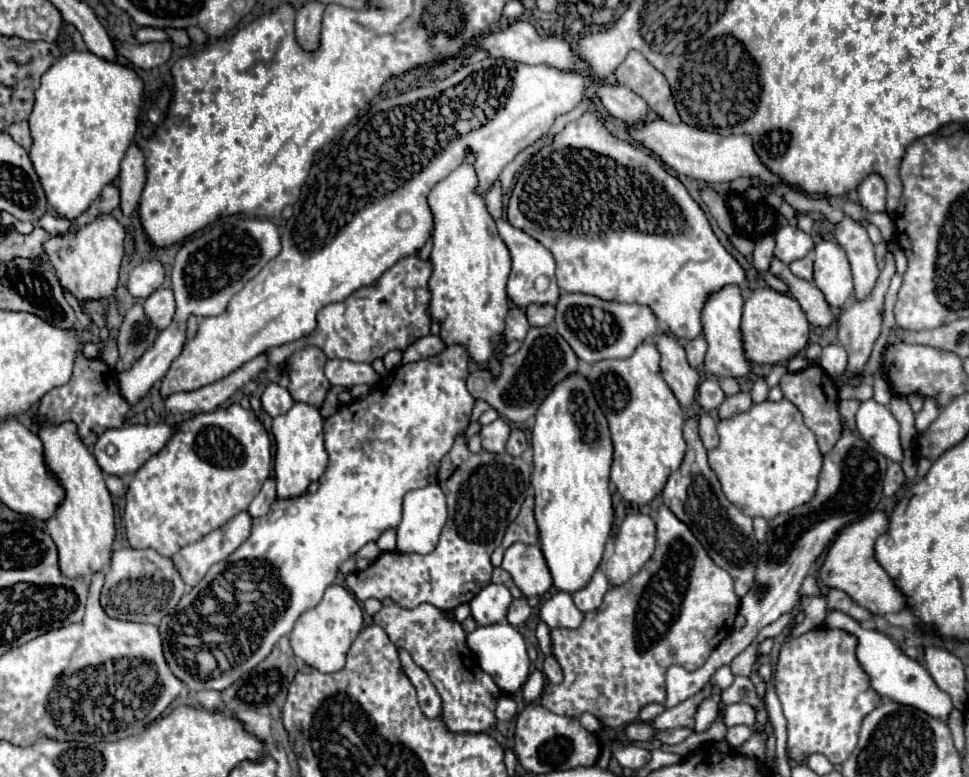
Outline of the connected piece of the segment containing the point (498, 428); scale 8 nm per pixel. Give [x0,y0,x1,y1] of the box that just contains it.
[481,419,509,453]

